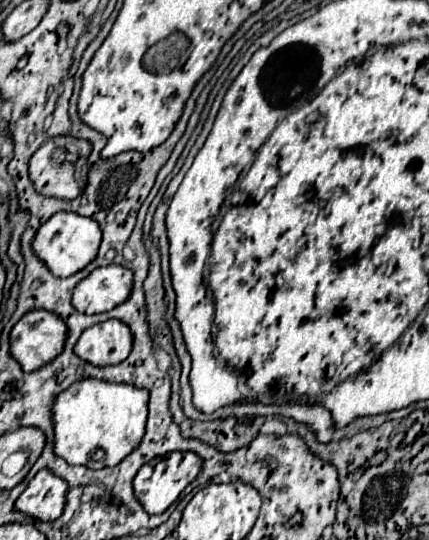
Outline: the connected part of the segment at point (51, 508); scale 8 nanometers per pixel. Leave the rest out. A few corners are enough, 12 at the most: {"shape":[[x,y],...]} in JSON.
{"shape":[[36,473],[16,509],[40,521],[64,513],[68,483]]}

